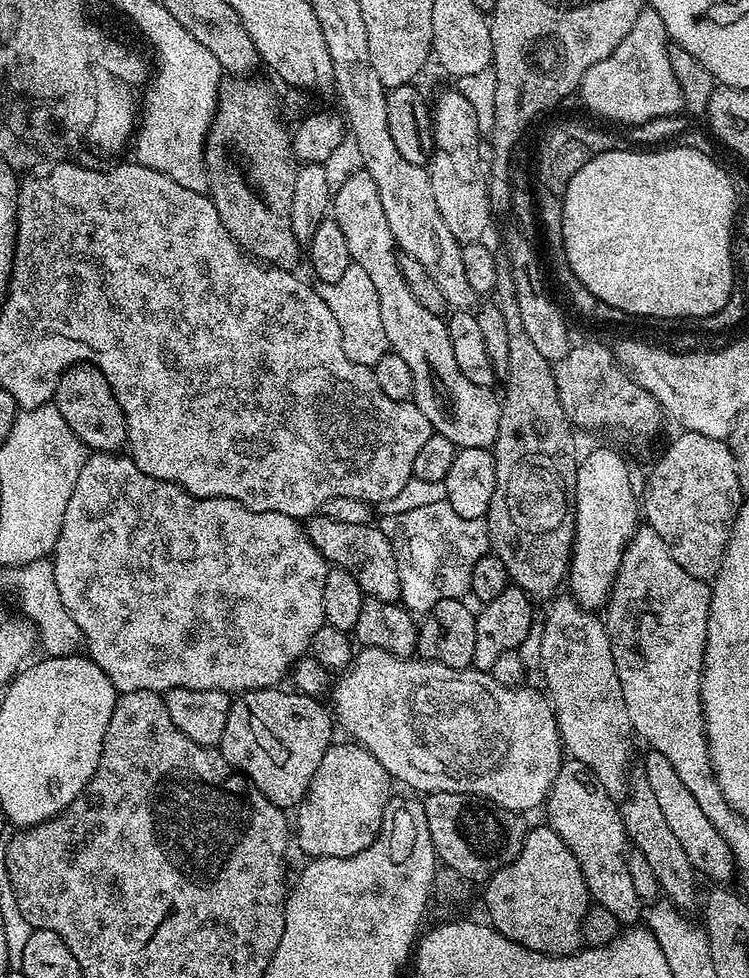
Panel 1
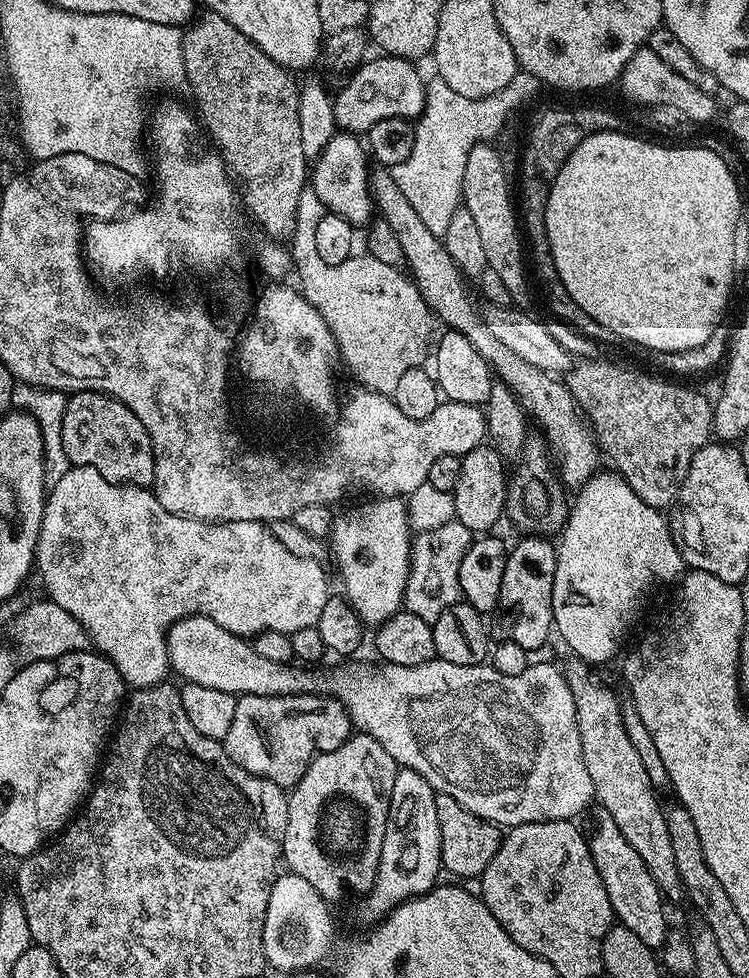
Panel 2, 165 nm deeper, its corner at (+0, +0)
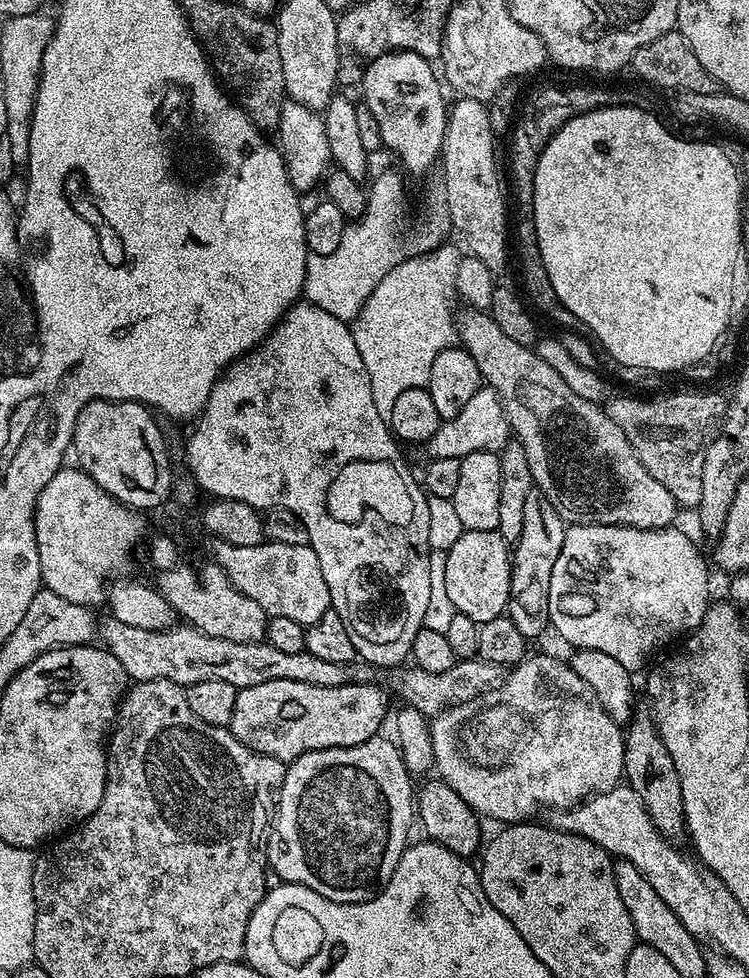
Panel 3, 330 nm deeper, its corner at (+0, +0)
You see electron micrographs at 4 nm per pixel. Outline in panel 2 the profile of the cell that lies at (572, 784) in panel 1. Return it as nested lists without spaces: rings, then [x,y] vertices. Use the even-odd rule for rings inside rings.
[[[603,810],[597,811],[596,825],[587,833],[590,854],[594,858],[594,866],[598,866],[598,874],[602,874],[602,886],[606,886],[606,894],[610,897],[612,915],[619,923],[625,924],[646,946],[660,950],[670,929],[668,916],[664,913],[665,897],[660,887],[650,878],[650,870],[646,870],[646,862],[638,855],[638,850],[626,842],[622,830],[614,826],[614,818]]]

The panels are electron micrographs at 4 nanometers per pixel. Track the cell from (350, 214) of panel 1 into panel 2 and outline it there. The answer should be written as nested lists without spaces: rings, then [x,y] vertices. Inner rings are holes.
[[[343,130],[330,138],[326,150],[310,168],[310,191],[327,211],[346,218],[354,226],[364,226],[373,219],[372,191],[368,185],[370,156],[359,135]],[[321,200],[321,202],[320,202]],[[324,204],[325,205],[324,205]]]

